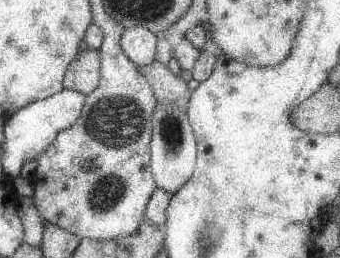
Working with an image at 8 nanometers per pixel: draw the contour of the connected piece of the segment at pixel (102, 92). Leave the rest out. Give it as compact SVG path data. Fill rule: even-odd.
M115 20L111 23L111 29L103 29L105 35L98 49L98 84L85 96L76 120L59 130L53 141L35 159L37 165L30 177L33 188L31 198L39 215L42 214L45 221L79 239L112 240L133 233L140 227L147 200L156 188L150 170L150 137L152 113L157 100L149 82L119 47L119 37L123 30L124 27L115 23Z

